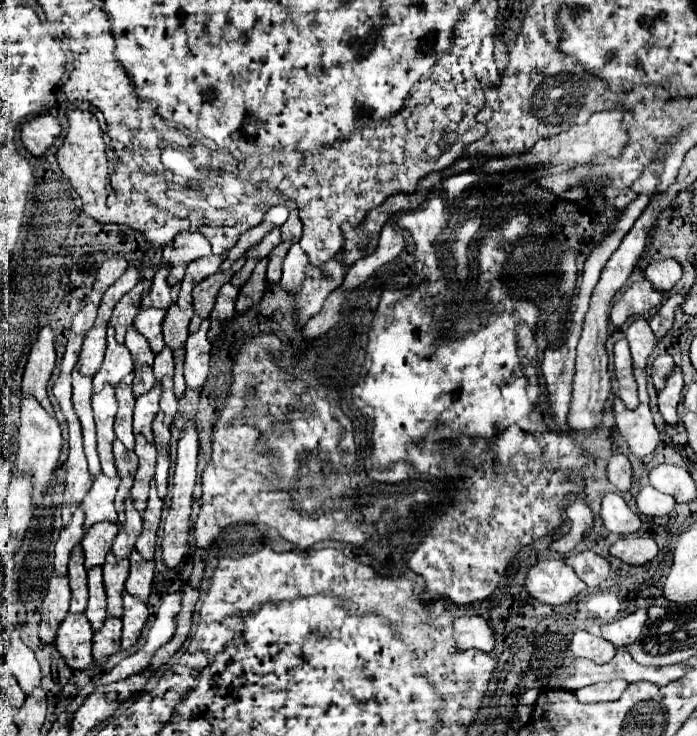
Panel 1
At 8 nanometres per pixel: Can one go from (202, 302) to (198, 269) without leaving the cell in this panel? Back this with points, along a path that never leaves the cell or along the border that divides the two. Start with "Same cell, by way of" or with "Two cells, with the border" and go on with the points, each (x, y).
Two cells, with the border (191, 306), (193, 288), (199, 282), (201, 282), (201, 280), (204, 280), (205, 278), (208, 278), (209, 276), (215, 275), (217, 272), (220, 272)

